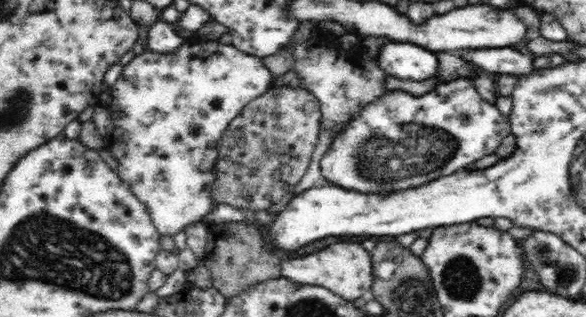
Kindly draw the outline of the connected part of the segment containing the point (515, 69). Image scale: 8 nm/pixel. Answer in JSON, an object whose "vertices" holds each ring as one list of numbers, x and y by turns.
{"vertices":[[511,47,458,51,456,55,462,57,469,64,485,69,495,76,499,74,520,76,536,70,532,66,534,54,525,50,518,52]]}

